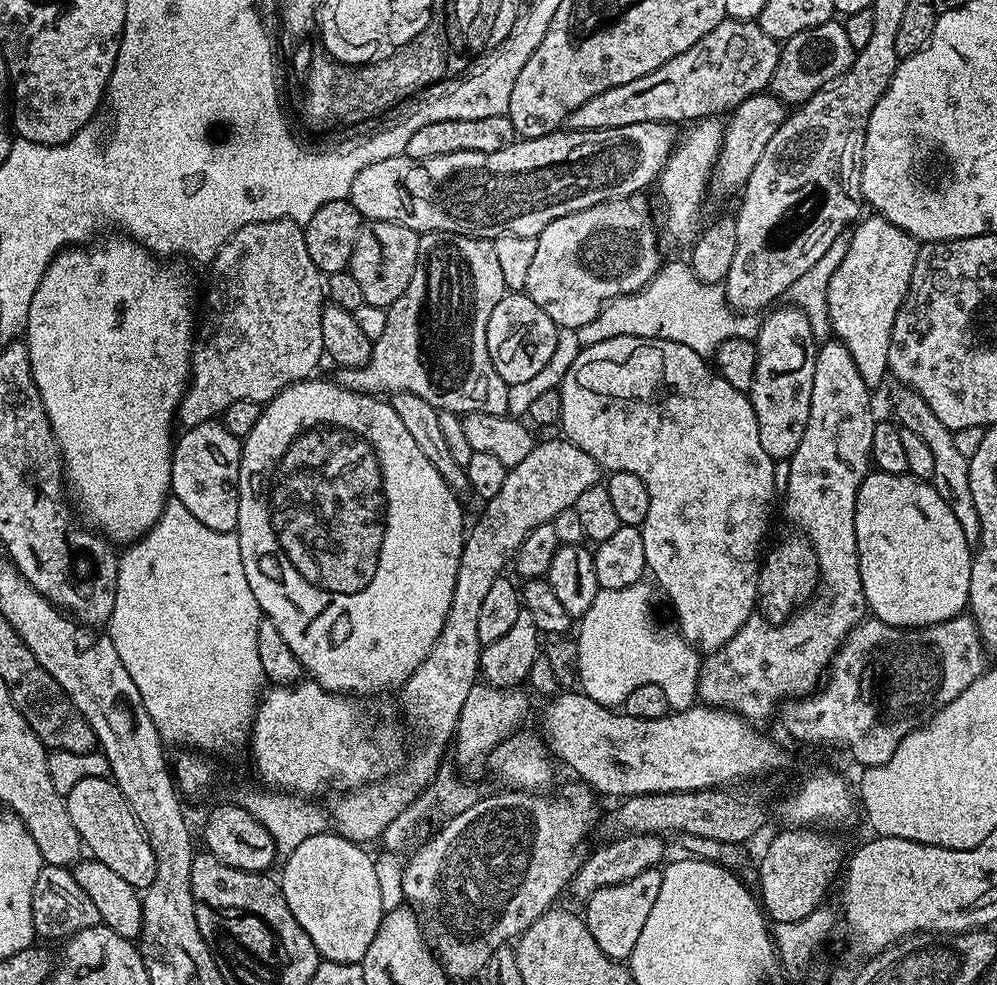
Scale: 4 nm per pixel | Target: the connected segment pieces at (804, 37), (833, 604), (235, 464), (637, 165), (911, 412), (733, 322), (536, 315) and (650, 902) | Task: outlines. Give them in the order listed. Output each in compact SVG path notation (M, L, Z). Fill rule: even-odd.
M835 19L828 20L822 26L814 26L814 30L802 30L802 34L794 34L794 38L783 41L778 66L774 66L770 91L785 105L799 106L815 92L836 83L852 65L853 55L854 50L850 46L850 38L846 38L843 23Z
M829 338L817 347L816 361L814 362L814 386L810 394L810 418L806 422L806 434L802 434L802 442L798 442L798 450L794 450L792 459L788 461L790 466L790 482L786 482L786 490L782 494L784 500L784 512L788 515L788 520L792 524L797 524L809 544L816 550L816 566L818 569L818 591L803 606L797 607L796 611L788 617L787 620L773 622L763 614L753 614L751 618L743 624L738 630L738 634L734 634L734 638L730 638L730 642L726 642L726 646L722 646L716 652L709 652L703 657L700 665L700 686L698 696L701 701L709 708L727 708L741 716L749 722L757 722L756 720L764 720L768 715L777 711L781 702L787 701L789 698L799 698L807 696L821 683L822 677L827 673L833 656L840 648L840 643L848 637L848 632L854 630L854 626L858 626L861 620L865 619L868 612L868 603L866 602L866 594L862 590L862 574L858 566L858 542L854 534L854 510L856 509L856 495L862 486L865 476L870 471L870 438L874 434L874 426L877 417L872 416L872 396L870 386L862 378L862 374L858 370L858 366L854 362L854 358L850 354L850 350L842 341Z
M207 420L179 433L172 450L171 495L202 526L219 532L236 532L238 502L240 501L241 437L230 434L219 420Z
M634 122L634 126L614 126L613 128L582 130L581 132L557 130L533 140L520 138L517 139L515 144L506 146L506 150L494 150L494 154L459 152L458 154L438 154L434 158L426 158L425 160L415 160L405 155L395 156L394 158L386 158L382 162L374 162L370 166L366 166L362 170L362 174L358 174L358 178L354 178L350 199L352 205L360 211L361 217L365 221L385 220L386 222L394 222L421 234L425 232L452 232L456 236L469 236L485 242L491 242L503 236L537 237L543 228L550 222L554 222L554 218L562 218L566 214L574 214L578 210L586 210L590 206L601 204L607 200L615 200L622 196L635 196L643 193L645 191L643 188L647 184L655 185L660 172L670 158L670 154L676 149L678 143L678 128L677 132L676 128L677 125L672 122L667 124L662 122Z
M896 386L893 389L893 414L891 413L891 415L894 417L895 423L899 424L901 428L914 430L914 434L918 434L918 438L922 438L922 442L926 442L931 456L934 457L934 474L930 481L932 488L938 490L942 502L946 502L946 506L950 506L950 514L954 514L954 518L958 518L958 522L962 526L962 534L966 534L966 542L970 546L976 545L980 541L980 523L978 522L978 509L974 506L974 494L970 494L969 457L962 455L957 449L956 443L954 443L953 429L945 426L934 415L934 410L930 410L930 406L926 406L926 402L914 389L903 386Z
M672 260L669 264L667 261L642 291L614 298L594 319L586 322L586 326L576 329L578 342L582 346L623 336L658 338L682 342L705 358L711 357L719 344L731 336L752 338L757 331L755 319L737 314L728 307L721 285L703 284L692 273L691 267L680 260Z
M509 291L498 306L494 306L494 314L488 316L486 326L486 346L494 370L498 370L509 385L529 381L554 353L556 331L556 324L542 306L535 304L523 291Z
M653 870L638 874L638 878L633 880L621 880L609 888L599 888L593 896L588 897L586 923L602 954L621 962L631 957L634 942L638 942L638 934L642 934L642 926L646 926L646 918L650 918L658 890L662 890L662 871Z

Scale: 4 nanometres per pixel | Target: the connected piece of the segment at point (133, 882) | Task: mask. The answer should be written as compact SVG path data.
M82 778L66 794L70 822L78 830L83 847L88 848L95 859L102 861L134 889L143 890L154 882L154 850L150 850L148 838L134 818L122 790L111 779Z

